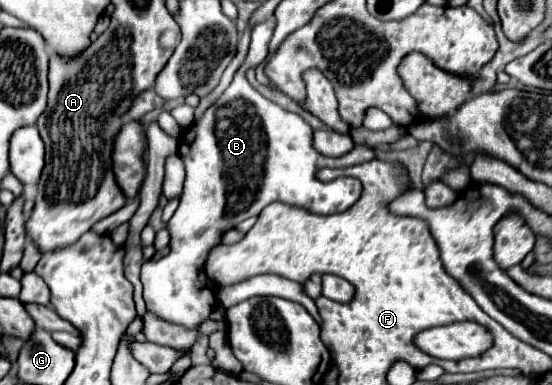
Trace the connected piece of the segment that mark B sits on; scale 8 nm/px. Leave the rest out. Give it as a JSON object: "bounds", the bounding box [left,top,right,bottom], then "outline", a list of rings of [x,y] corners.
{"bounds":[140,18,374,330],"outline":[[[274,18],[254,26],[248,56],[234,74],[232,84],[198,122],[182,132],[178,140],[178,154],[186,168],[186,180],[180,206],[168,222],[172,252],[162,260],[144,262],[140,280],[144,286],[146,310],[168,324],[176,324],[186,330],[194,330],[216,306],[218,288],[208,280],[204,262],[206,252],[220,244],[222,232],[250,216],[258,216],[262,208],[272,202],[284,202],[324,216],[344,212],[358,200],[360,182],[356,178],[322,182],[316,176],[318,170],[324,166],[356,166],[374,158],[372,150],[360,144],[338,158],[318,154],[312,148],[312,128],[304,118],[266,100],[248,84],[244,72],[264,62],[274,28]]]}

